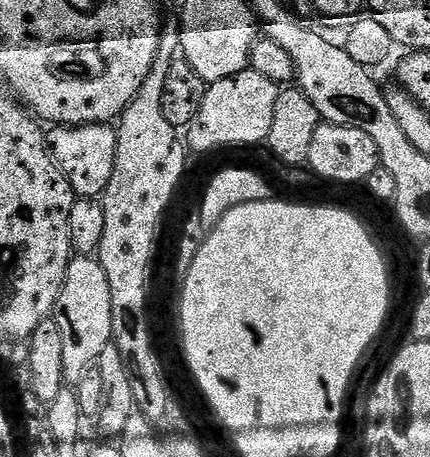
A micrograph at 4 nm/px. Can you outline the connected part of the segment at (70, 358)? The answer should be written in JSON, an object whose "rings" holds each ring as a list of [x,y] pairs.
{"rings":[[[93,256],[70,259],[63,290],[59,290],[55,319],[63,338],[66,381],[79,381],[100,361],[103,350],[107,350],[113,338],[111,286],[107,286],[107,274],[103,274],[103,266]]]}

